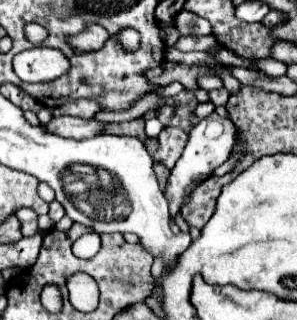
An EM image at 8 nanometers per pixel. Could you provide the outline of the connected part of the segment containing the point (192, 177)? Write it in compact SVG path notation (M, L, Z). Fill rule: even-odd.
M210 113L208 117L204 117L192 131L188 137L188 145L182 153L182 157L178 159L176 167L170 173L170 181L166 185L166 199L170 203L170 211L176 215L180 211L180 201L186 193L190 193L196 185L200 185L204 179L210 177L210 173L220 167L232 153L232 147L236 143L236 127L230 119L220 117L218 113Z

